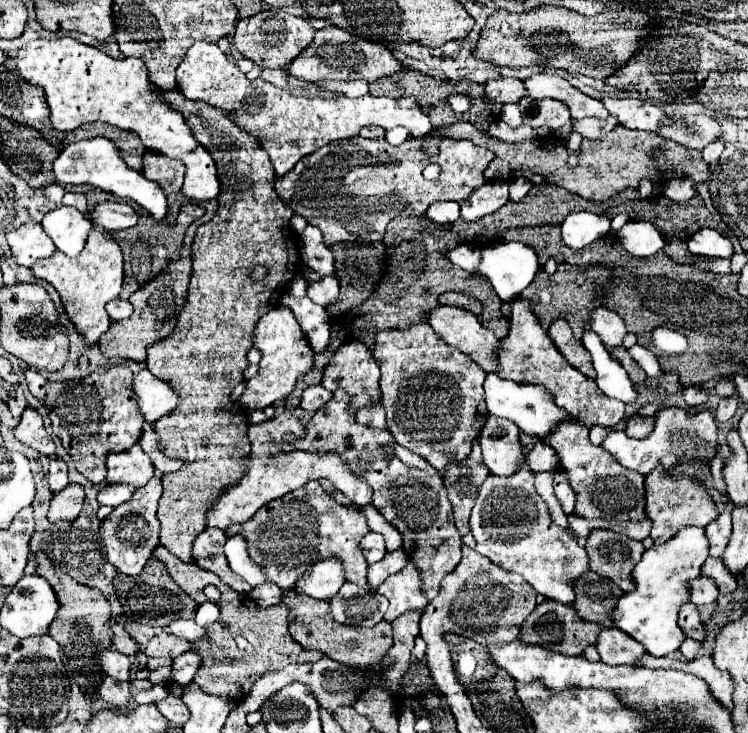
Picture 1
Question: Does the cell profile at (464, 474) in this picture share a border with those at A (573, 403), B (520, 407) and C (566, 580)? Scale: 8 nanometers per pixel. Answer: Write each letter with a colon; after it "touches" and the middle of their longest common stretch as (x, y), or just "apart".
A: apart
B: apart
C: touches (470, 514)

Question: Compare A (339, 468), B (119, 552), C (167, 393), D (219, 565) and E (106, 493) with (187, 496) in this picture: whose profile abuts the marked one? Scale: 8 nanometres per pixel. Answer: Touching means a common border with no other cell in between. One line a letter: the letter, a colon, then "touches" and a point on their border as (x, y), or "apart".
A: touches (239, 479)
B: touches (156, 509)
C: touches (171, 386)
D: touches (193, 541)
E: apart

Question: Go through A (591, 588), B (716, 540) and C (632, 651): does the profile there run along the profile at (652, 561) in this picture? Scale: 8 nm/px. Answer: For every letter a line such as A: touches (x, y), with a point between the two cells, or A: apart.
A: touches (614, 608)
B: touches (707, 540)
C: touches (632, 637)

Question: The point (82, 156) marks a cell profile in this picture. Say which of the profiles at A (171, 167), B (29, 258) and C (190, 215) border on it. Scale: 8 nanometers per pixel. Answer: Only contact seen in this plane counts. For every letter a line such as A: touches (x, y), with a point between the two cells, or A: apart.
A: touches (154, 181)
B: apart
C: touches (150, 214)

